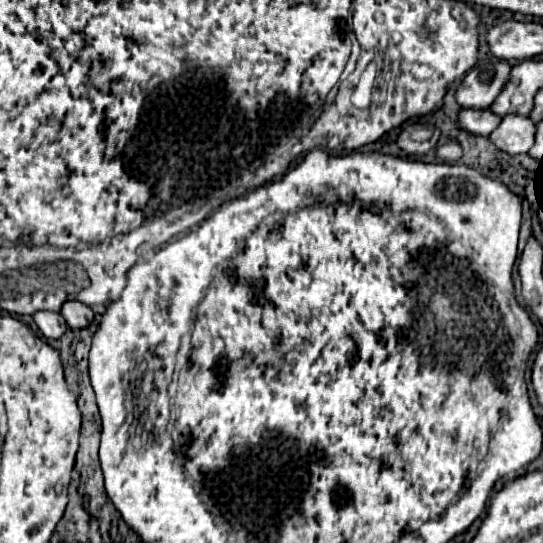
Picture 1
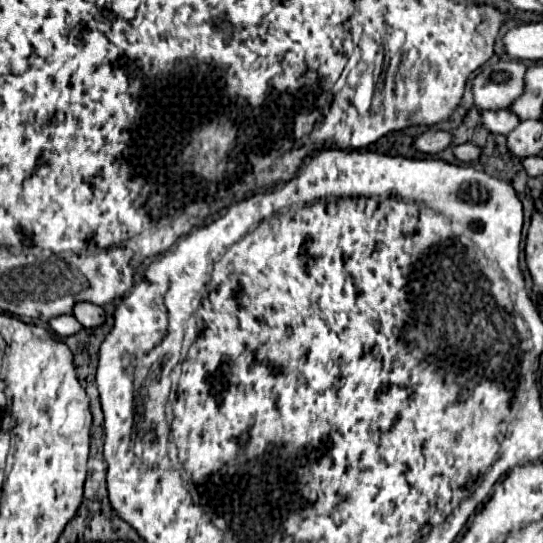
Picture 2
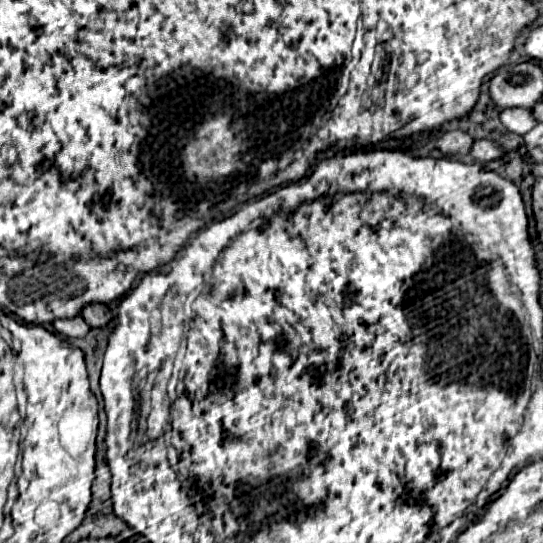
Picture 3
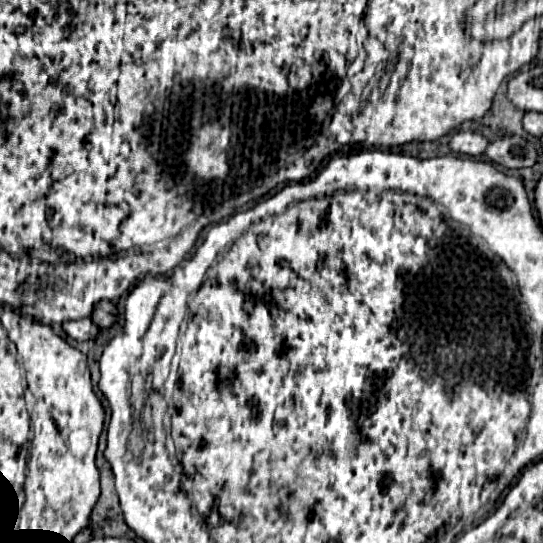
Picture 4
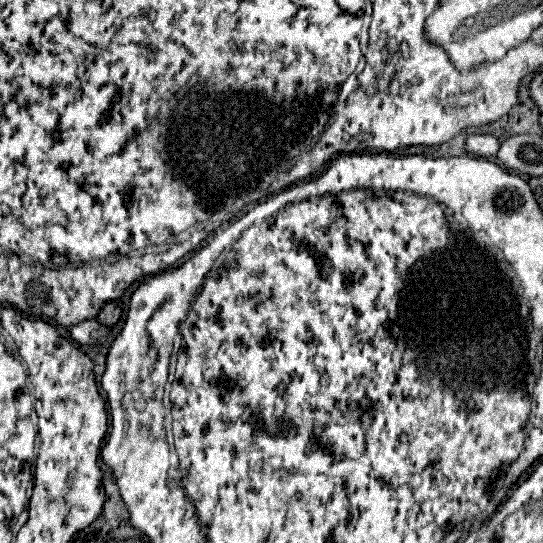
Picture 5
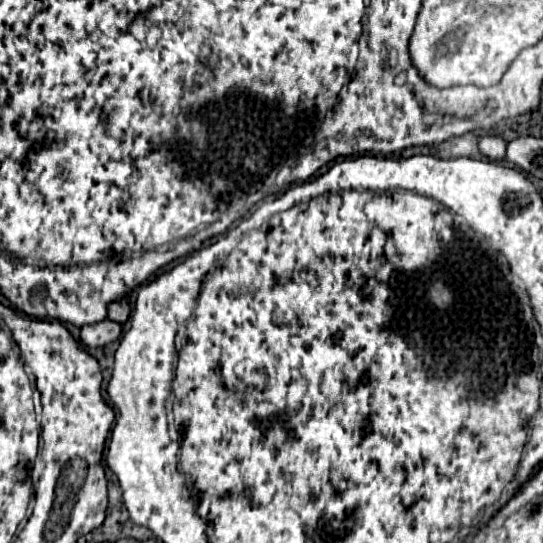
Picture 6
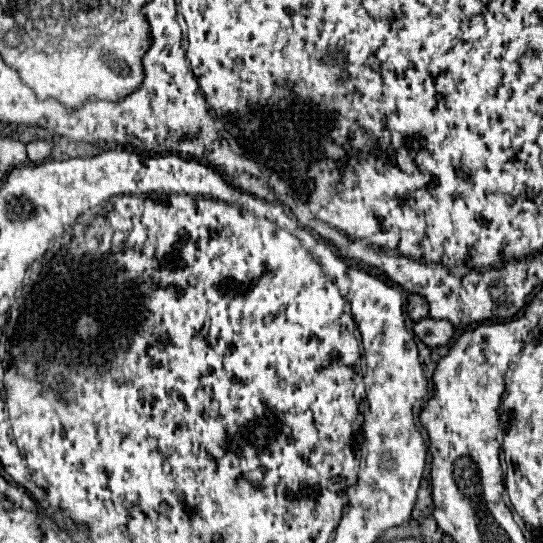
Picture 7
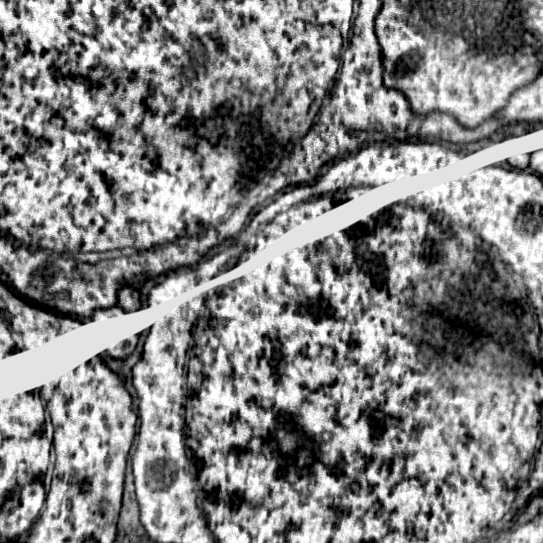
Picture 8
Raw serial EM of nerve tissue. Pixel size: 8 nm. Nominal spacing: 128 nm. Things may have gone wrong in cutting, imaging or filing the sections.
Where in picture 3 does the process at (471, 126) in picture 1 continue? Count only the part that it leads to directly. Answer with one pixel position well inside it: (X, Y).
(520, 121)

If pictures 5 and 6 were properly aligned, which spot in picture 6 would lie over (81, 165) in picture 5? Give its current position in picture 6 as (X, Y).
(81, 165)

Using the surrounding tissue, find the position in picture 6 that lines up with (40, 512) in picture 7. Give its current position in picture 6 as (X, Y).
(502, 512)

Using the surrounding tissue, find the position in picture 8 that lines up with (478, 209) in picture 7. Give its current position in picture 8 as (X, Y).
(58, 196)

